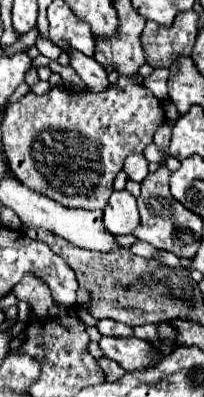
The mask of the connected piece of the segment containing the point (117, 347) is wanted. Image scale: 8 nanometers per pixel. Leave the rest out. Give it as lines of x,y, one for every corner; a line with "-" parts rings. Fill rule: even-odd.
102,337
100,349
106,357
116,361
126,371
140,371
154,367
160,363
162,355
152,355
152,347
148,347
146,341
140,341
138,337
120,339
120,337

